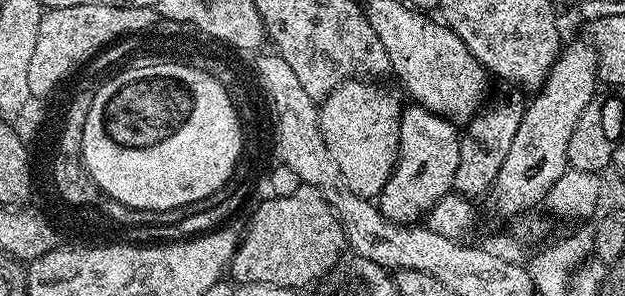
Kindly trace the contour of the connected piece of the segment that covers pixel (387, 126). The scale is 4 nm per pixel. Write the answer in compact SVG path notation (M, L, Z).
M350 78L324 95L318 106L322 140L326 140L326 148L330 148L330 156L334 156L334 164L342 172L342 180L350 192L369 200L380 195L396 167L396 157L400 155L400 116L405 107L400 102L399 89L380 85L384 84Z

